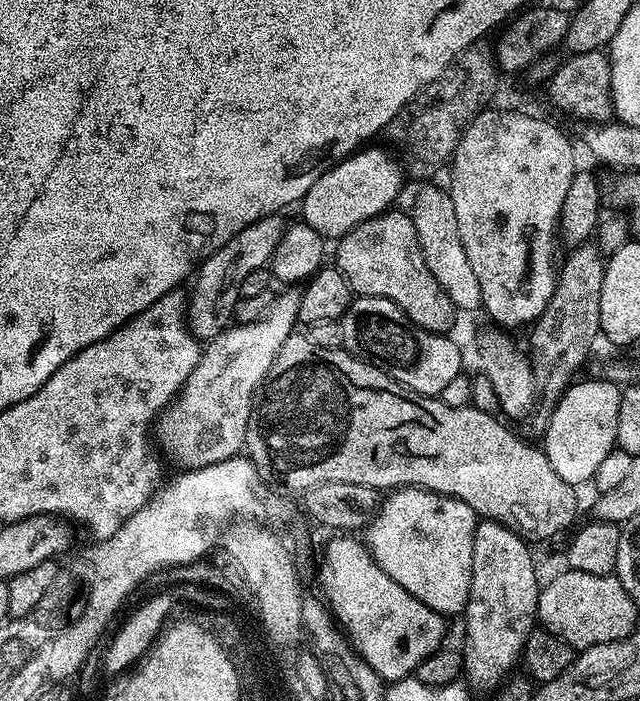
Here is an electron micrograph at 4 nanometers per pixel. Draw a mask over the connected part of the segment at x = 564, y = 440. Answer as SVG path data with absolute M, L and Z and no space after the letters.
M601 378L591 379L577 379L564 389L542 437L542 447L550 458L550 466L554 466L554 474L558 474L562 482L573 486L587 485L602 463L602 458L617 447L621 385Z

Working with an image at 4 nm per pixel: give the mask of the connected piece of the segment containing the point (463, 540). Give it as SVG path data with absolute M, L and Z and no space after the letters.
M397 488L389 491L377 507L375 515L366 525L368 540L366 547L376 559L376 565L402 590L414 594L418 602L426 602L430 610L439 612L445 618L463 613L468 605L468 591L472 577L472 537L476 534L478 517L466 502L455 500L453 496L440 496L436 492L428 492L425 488Z

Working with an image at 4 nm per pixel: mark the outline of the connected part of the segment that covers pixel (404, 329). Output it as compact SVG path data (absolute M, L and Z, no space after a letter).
M356 296L339 321L343 347L360 360L378 366L412 392L439 397L455 376L461 375L460 348L448 334L427 332L406 318L394 302L377 296Z

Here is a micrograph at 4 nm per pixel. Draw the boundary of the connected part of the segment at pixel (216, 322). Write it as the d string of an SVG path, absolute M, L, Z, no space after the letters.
M277 214L256 220L246 226L230 242L226 242L214 254L210 254L200 265L191 281L190 299L186 304L186 320L197 340L207 342L222 334L233 323L236 304L242 298L240 287L246 274L265 267L274 254L274 246L282 238L286 227L283 215Z

